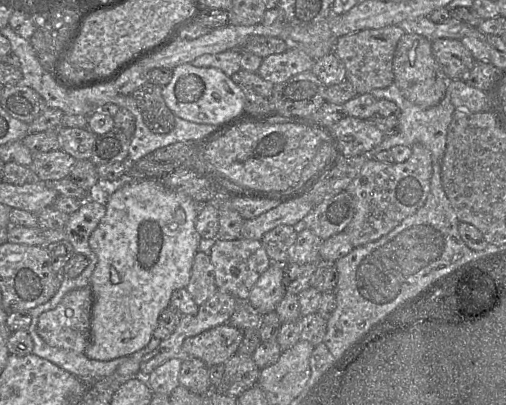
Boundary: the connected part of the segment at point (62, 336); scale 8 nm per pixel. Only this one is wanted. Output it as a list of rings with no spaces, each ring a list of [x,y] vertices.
[[[90,285],[72,290],[63,297],[54,309],[45,311],[39,316],[37,332],[52,347],[84,353],[91,337],[92,306],[93,294]]]

